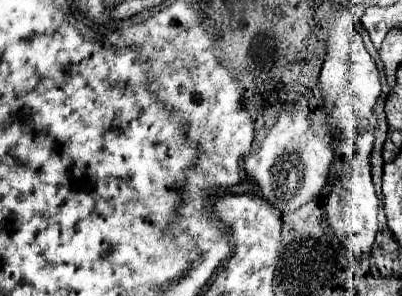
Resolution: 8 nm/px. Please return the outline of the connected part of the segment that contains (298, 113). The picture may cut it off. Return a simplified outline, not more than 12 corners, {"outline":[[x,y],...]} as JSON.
{"outline":[[315,108],[281,112],[245,172],[281,212],[319,196],[331,134]]}

